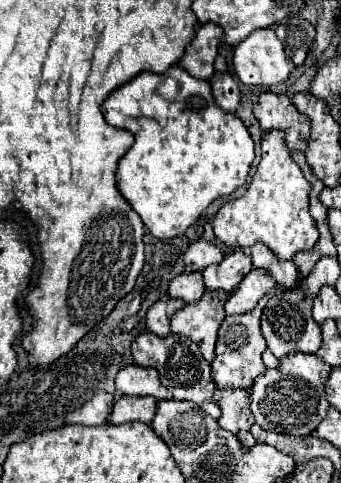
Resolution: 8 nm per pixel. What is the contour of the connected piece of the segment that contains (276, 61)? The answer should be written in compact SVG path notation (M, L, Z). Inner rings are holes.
M257 29L245 41L241 41L235 47L233 67L235 67L235 73L241 83L253 85L253 87L265 87L265 89L269 89L273 85L281 85L295 71L295 63L287 57L283 43L277 39L273 29Z

